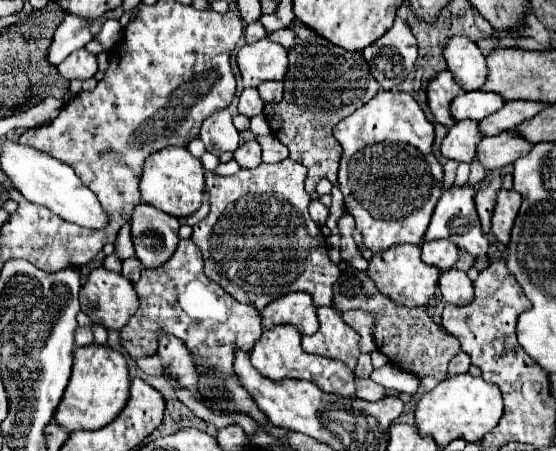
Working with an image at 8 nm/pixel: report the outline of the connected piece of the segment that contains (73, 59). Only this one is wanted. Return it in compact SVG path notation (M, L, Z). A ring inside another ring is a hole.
M81 48L81 50L71 52L57 66L57 70L67 80L87 80L87 78L93 78L97 72L97 58L95 58L95 54Z

